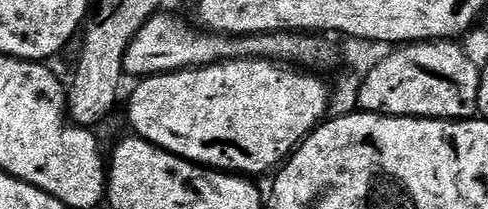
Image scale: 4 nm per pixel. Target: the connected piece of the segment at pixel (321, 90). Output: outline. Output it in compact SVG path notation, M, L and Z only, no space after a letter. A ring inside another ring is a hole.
M230 59L224 63L211 63L207 67L197 67L185 71L171 71L167 75L148 75L135 87L131 100L127 103L127 115L131 118L131 127L136 136L149 141L154 147L165 149L169 153L179 155L182 159L188 159L190 163L198 163L199 166L214 169L224 173L234 173L244 177L256 177L266 171L274 172L294 152L295 148L328 118L328 107L331 103L332 88L327 88L323 79L318 79L318 74L307 69L296 69L291 65L280 65L273 59Z

